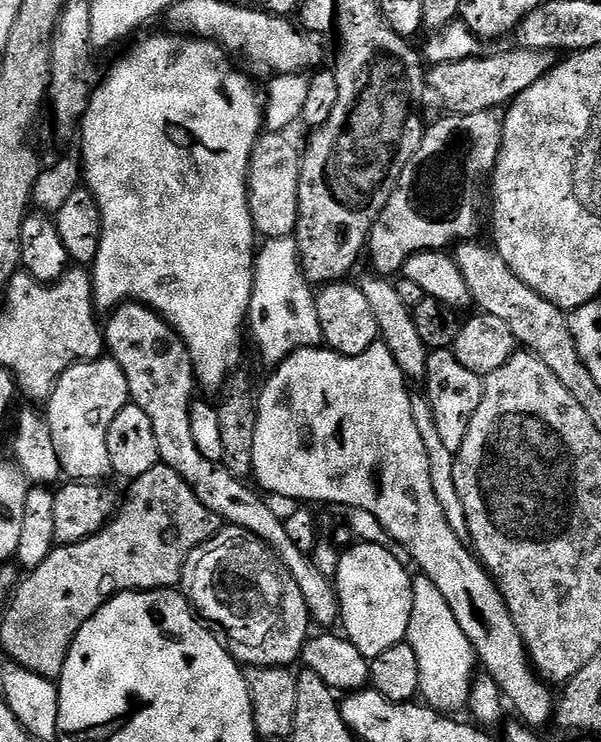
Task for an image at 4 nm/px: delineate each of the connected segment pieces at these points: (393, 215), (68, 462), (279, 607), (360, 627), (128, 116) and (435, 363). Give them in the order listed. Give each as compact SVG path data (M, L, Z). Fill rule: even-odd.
M496 110L465 116L448 114L445 117L437 124L427 125L422 146L418 146L414 158L406 162L406 170L402 170L402 178L394 194L390 194L390 202L386 202L382 214L374 222L372 233L368 235L366 256L372 259L371 271L385 278L395 277L414 254L448 250L457 242L471 241L480 224L480 199L486 196L485 181L483 184L480 179L483 176L485 179L486 174L496 169L504 122Z
M111 358L83 360L67 368L58 378L46 401L46 419L61 473L69 481L104 482L109 479L107 476L113 475L106 434L118 410L129 403L126 374L122 374L122 366L118 366L118 362Z
M228 526L196 548L184 563L182 592L193 609L209 625L217 624L212 626L219 629L222 636L224 631L223 639L228 653L241 665L286 668L295 665L295 660L297 663L301 659L304 643L310 638L310 617L306 610L306 600L302 598L302 590L298 590L298 582L294 582L290 570L286 570L276 553L254 534Z
M356 542L340 552L334 577L336 593L340 599L339 623L344 624L342 632L348 637L348 641L358 646L358 650L362 650L362 654L369 658L383 654L385 650L390 650L390 646L405 643L407 627L410 624L414 580L408 577L404 562L401 557L393 554L391 547L383 548L377 544Z
M164 30L161 36L148 36L141 44L132 48L129 56L124 56L108 72L104 81L99 81L93 91L92 101L80 126L79 135L84 136L84 156L82 155L82 180L100 207L102 214L102 242L96 260L90 265L92 294L94 303L101 313L108 314L121 304L135 302L152 308L182 338L196 370L196 382L213 394L219 393L228 383L232 368L240 360L240 335L245 335L248 307L252 302L254 278L256 277L256 253L258 233L252 221L248 205L248 169L252 167L252 153L260 143L264 122L262 96L252 85L253 77L247 71L232 69L229 53L219 44L201 40L191 34L173 34Z
M437 348L429 351L423 383L428 387L426 395L430 410L434 410L434 426L438 426L438 434L446 450L453 454L462 450L462 442L466 442L466 432L470 430L470 420L474 418L474 410L478 410L482 402L484 377L474 374L474 370L466 370L451 348Z

